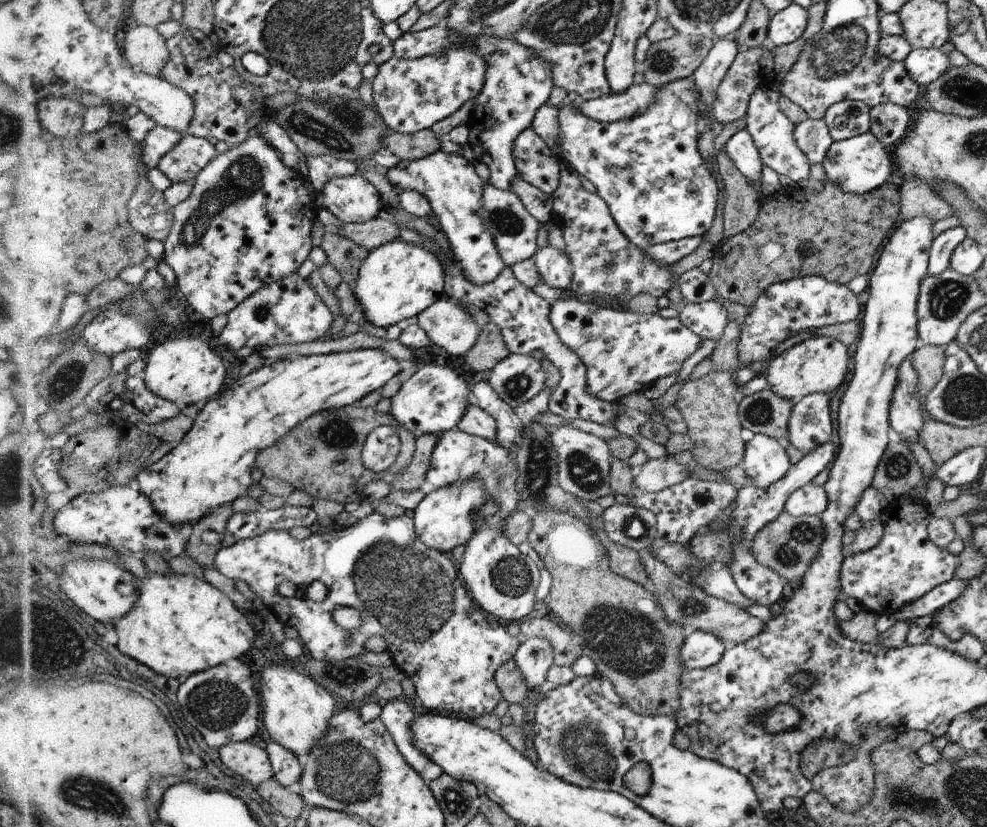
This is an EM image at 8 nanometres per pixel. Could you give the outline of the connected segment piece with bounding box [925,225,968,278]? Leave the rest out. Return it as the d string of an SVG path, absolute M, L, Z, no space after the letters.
M960 225L942 232L937 239L934 239L932 251L929 254L929 273L925 278L941 275L942 272L948 270L952 262L952 253L967 237L966 230Z

